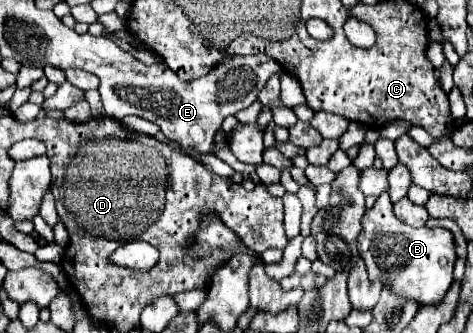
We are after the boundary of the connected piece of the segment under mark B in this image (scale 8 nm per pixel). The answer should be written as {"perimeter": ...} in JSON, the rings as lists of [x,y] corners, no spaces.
{"perimeter":[[[382,194],[376,204],[364,212],[362,232],[358,236],[358,252],[366,262],[372,282],[382,282],[384,288],[390,286],[394,294],[402,294],[402,298],[414,298],[414,302],[420,306],[436,306],[436,302],[442,302],[454,282],[454,234],[446,228],[412,228],[402,224],[392,214],[392,202],[388,194]]]}

